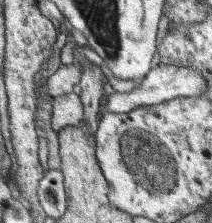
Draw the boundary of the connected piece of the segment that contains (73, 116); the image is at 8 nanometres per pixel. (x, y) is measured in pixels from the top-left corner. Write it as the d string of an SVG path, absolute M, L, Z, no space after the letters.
M72 92L53 98L52 129L58 133L67 126L77 125L85 119L84 104L80 94Z

